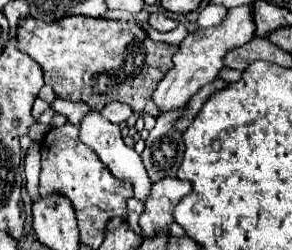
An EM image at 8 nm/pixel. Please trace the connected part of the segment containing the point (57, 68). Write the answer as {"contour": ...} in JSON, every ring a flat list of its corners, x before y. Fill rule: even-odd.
{"contour":[[24,17,18,23,16,31,16,47,30,55,44,71,46,85,52,85,56,97,70,99,70,101,84,101,92,109,100,111,110,101,122,101,134,109,134,113,148,111,150,115,158,115,152,101,152,91,156,89,158,81,172,69,172,57,178,51,176,45,156,43,148,37,148,33,128,21,114,21,114,19,92,19,92,17,64,17,60,21,44,23,34,17]]}

